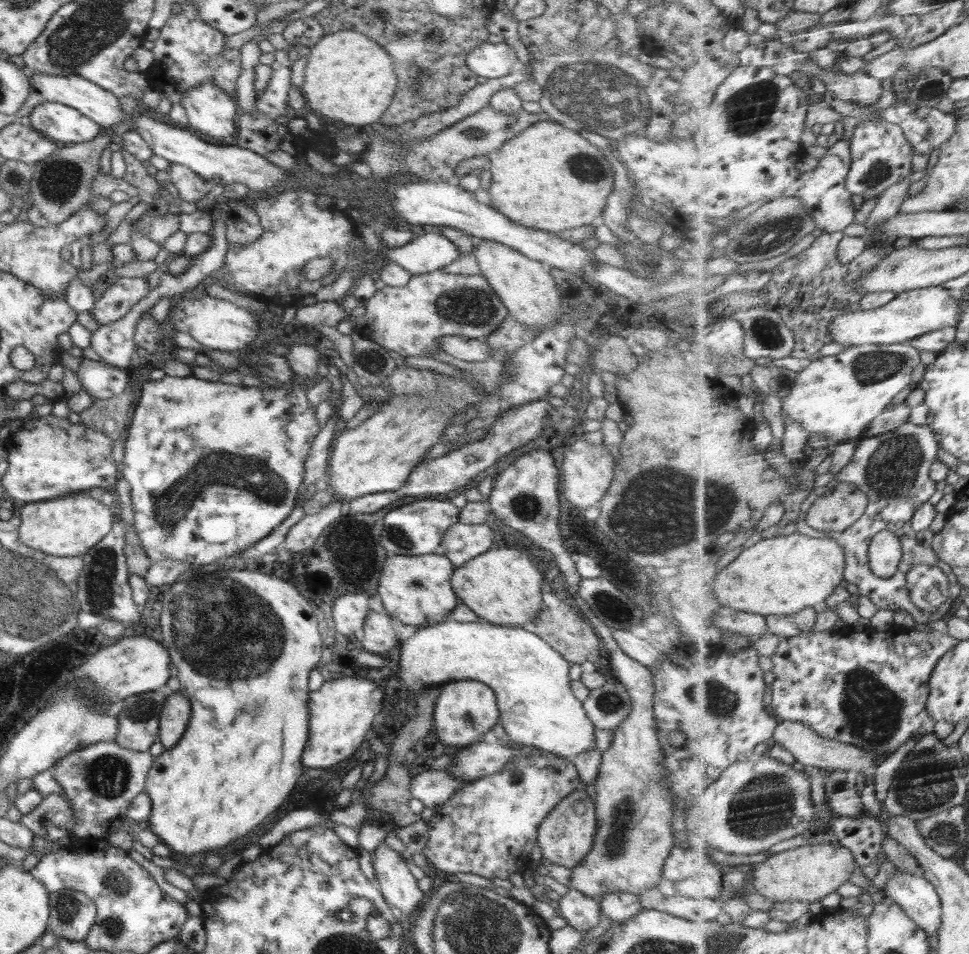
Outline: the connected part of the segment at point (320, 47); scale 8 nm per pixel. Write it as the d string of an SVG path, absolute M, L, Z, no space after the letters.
M350 29L324 34L310 49L301 86L306 106L317 116L328 118L326 122L367 128L379 122L398 84L390 56L364 32Z

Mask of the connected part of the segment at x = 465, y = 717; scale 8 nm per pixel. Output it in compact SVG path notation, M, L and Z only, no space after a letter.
M460 680L444 684L441 686L434 707L433 719L436 734L443 744L468 747L499 722L496 695L486 684L474 682L474 680Z

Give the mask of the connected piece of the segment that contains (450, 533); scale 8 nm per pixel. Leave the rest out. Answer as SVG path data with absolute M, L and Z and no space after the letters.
M454 524L442 535L436 554L444 555L455 567L490 550L494 540L492 530L486 524Z

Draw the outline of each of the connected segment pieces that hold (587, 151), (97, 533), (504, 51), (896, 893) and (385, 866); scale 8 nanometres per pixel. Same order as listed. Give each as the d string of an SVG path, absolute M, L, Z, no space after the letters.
M543 110L538 115L540 120L514 138L505 140L498 150L486 156L492 163L492 182L487 190L492 200L490 205L515 223L555 234L601 219L614 183L613 170L606 154L578 131L556 123Z
M77 492L80 496L50 500L50 502L30 502L20 508L19 539L30 548L42 550L43 553L59 557L80 557L86 554L95 544L98 544L113 527L113 507L104 505L101 501L89 495Z
M483 42L482 45L470 50L465 61L475 75L493 79L516 71L520 66L516 56L517 52L506 42L500 44Z
M897 870L883 890L887 897L894 898L906 910L906 913L927 931L929 937L936 936L936 934L940 936L943 922L942 898L936 886L923 873L914 875L908 871Z
M385 842L373 850L371 858L376 871L375 884L386 902L396 913L411 916L427 894L420 891L416 878L407 866L408 862Z

